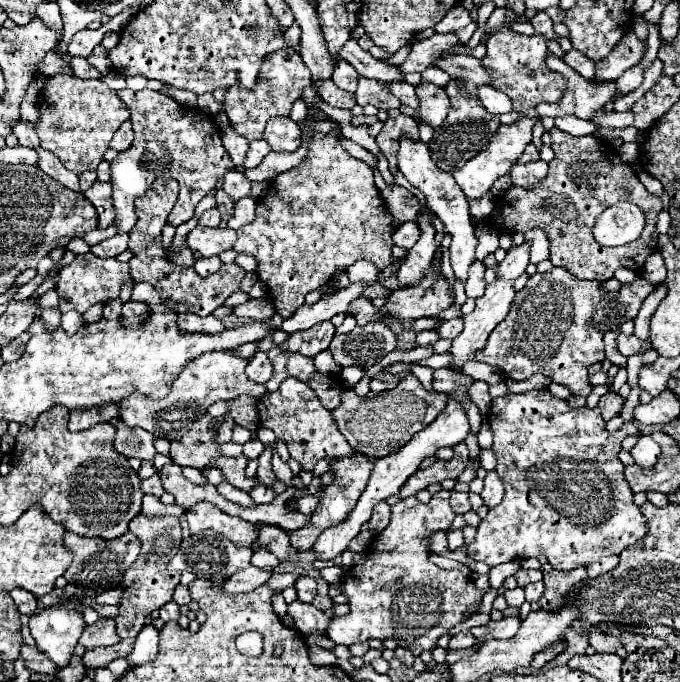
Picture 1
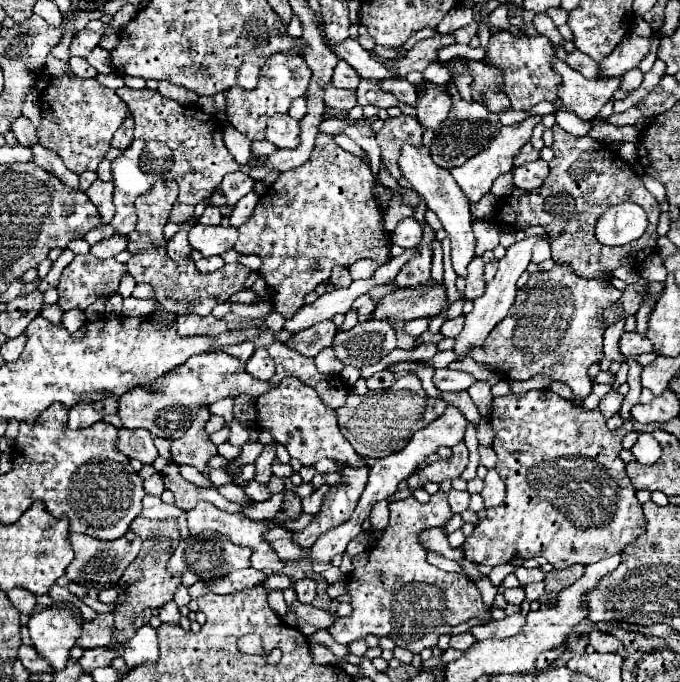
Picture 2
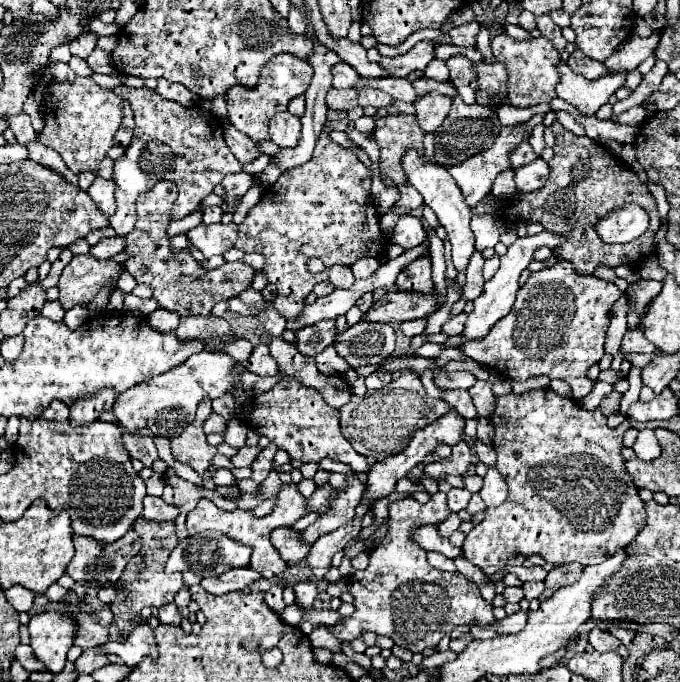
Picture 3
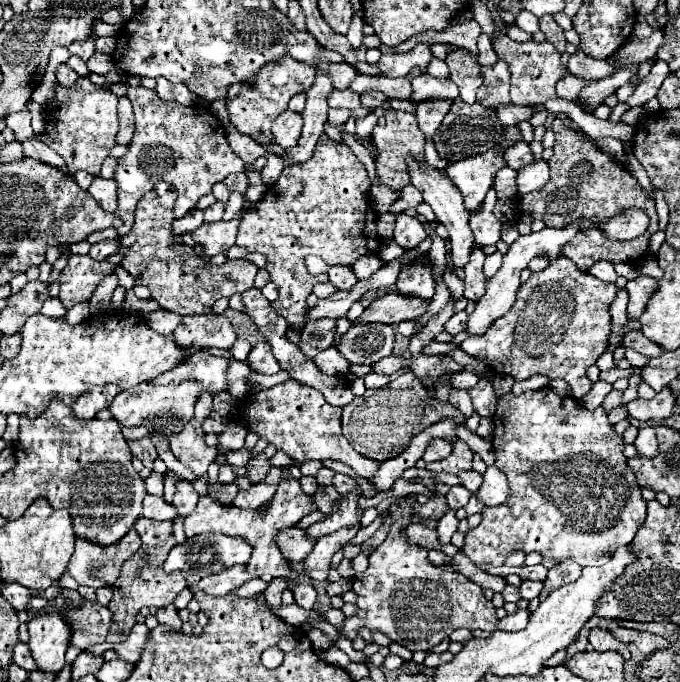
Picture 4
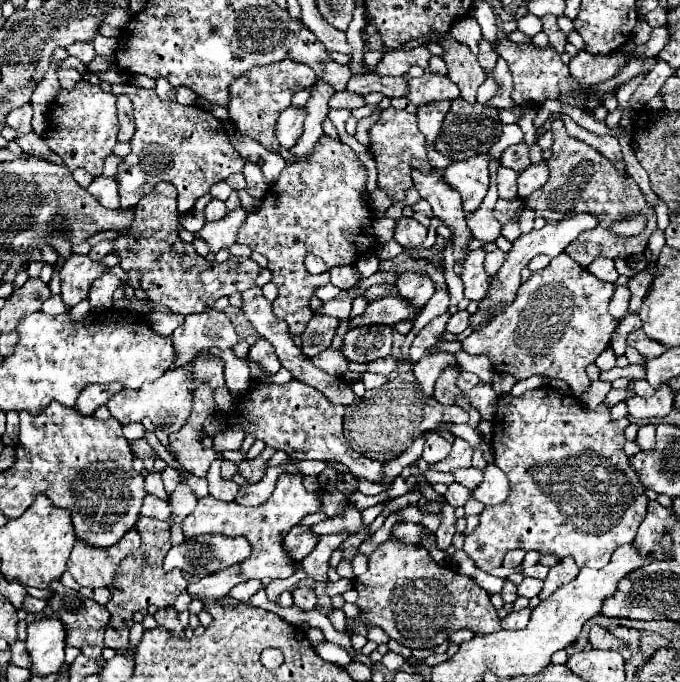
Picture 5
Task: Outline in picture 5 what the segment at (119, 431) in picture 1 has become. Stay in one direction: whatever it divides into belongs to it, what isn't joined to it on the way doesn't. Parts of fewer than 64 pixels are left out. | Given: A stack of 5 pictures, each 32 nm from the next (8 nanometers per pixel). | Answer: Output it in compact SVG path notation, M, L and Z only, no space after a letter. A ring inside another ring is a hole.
M142 438L142 440L134 440L134 442L130 442L130 448L132 448L134 456L140 458L140 460L146 464L148 470L152 470L152 462L154 462L154 458L156 458L154 448L152 448L144 438Z

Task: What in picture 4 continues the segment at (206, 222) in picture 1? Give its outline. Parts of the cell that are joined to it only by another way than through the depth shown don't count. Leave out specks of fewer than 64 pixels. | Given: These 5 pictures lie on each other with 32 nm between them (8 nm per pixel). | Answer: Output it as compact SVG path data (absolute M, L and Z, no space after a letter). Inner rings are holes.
M216 202L214 206L204 210L204 222L218 222L218 220L222 220L222 214L224 214L224 204Z

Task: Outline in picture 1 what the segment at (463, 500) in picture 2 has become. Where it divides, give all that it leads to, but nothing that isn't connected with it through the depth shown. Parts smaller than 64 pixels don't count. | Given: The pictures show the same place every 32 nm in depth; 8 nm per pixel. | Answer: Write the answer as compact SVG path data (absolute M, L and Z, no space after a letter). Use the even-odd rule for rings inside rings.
M456 490L450 492L450 506L456 514L466 514L466 512L472 510L470 502L468 502L468 494L466 492L456 492Z

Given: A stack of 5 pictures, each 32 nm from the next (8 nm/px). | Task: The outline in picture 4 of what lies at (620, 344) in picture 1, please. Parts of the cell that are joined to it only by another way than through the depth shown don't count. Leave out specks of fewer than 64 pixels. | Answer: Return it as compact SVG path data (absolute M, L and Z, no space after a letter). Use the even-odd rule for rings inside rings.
M640 330L626 332L622 344L624 344L624 348L632 348L632 350L644 354L644 356L650 356L650 358L662 354L662 348L658 348L654 342L650 342L650 340L640 332Z

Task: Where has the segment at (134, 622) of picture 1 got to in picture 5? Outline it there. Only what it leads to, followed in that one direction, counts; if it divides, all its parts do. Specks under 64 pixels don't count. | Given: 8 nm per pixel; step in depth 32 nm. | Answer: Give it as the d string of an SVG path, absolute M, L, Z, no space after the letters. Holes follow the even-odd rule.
M138 518L134 528L142 536L142 544L132 556L128 556L128 558L124 558L120 562L114 584L110 586L112 598L106 604L106 608L110 612L110 624L108 624L104 642L106 642L108 648L124 648L128 644L128 630L134 624L132 616L136 612L140 612L142 608L148 608L148 606L168 608L168 606L174 604L176 596L180 592L184 592L186 586L188 586L188 582L186 582L186 578L184 578L184 574L180 570L172 570L172 572L162 570L164 556L172 548L170 524L160 522L160 520L152 520L152 518Z

